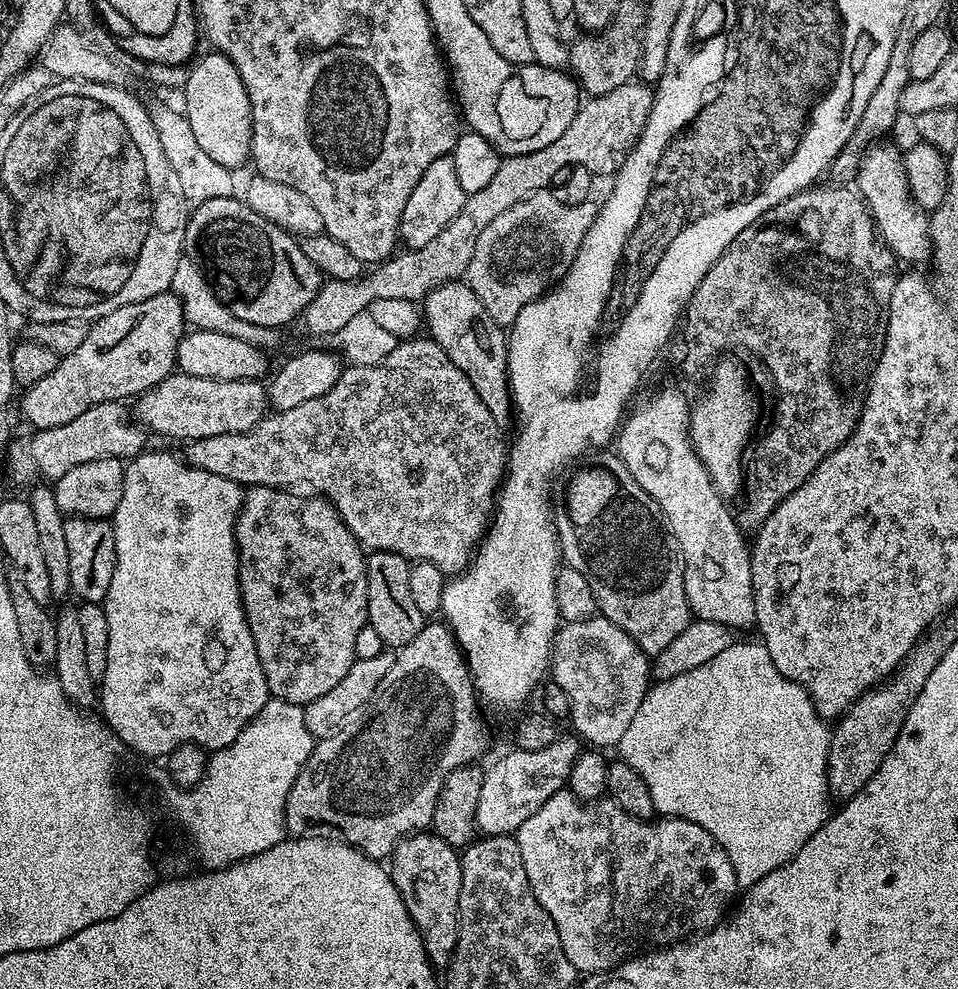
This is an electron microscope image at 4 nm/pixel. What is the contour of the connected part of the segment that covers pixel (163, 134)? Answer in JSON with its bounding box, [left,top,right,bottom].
[146,98,253,207]

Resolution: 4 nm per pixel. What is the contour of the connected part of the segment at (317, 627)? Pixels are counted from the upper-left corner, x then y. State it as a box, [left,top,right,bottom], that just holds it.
[236,486,368,706]

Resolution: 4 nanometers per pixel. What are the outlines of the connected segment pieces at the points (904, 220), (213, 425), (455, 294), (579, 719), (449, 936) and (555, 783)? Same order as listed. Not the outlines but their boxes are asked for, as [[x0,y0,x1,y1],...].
[[854,142,930,261],[135,374,266,442],[422,282,514,421],[550,615,650,750],[390,830,462,966],[476,735,582,836]]

